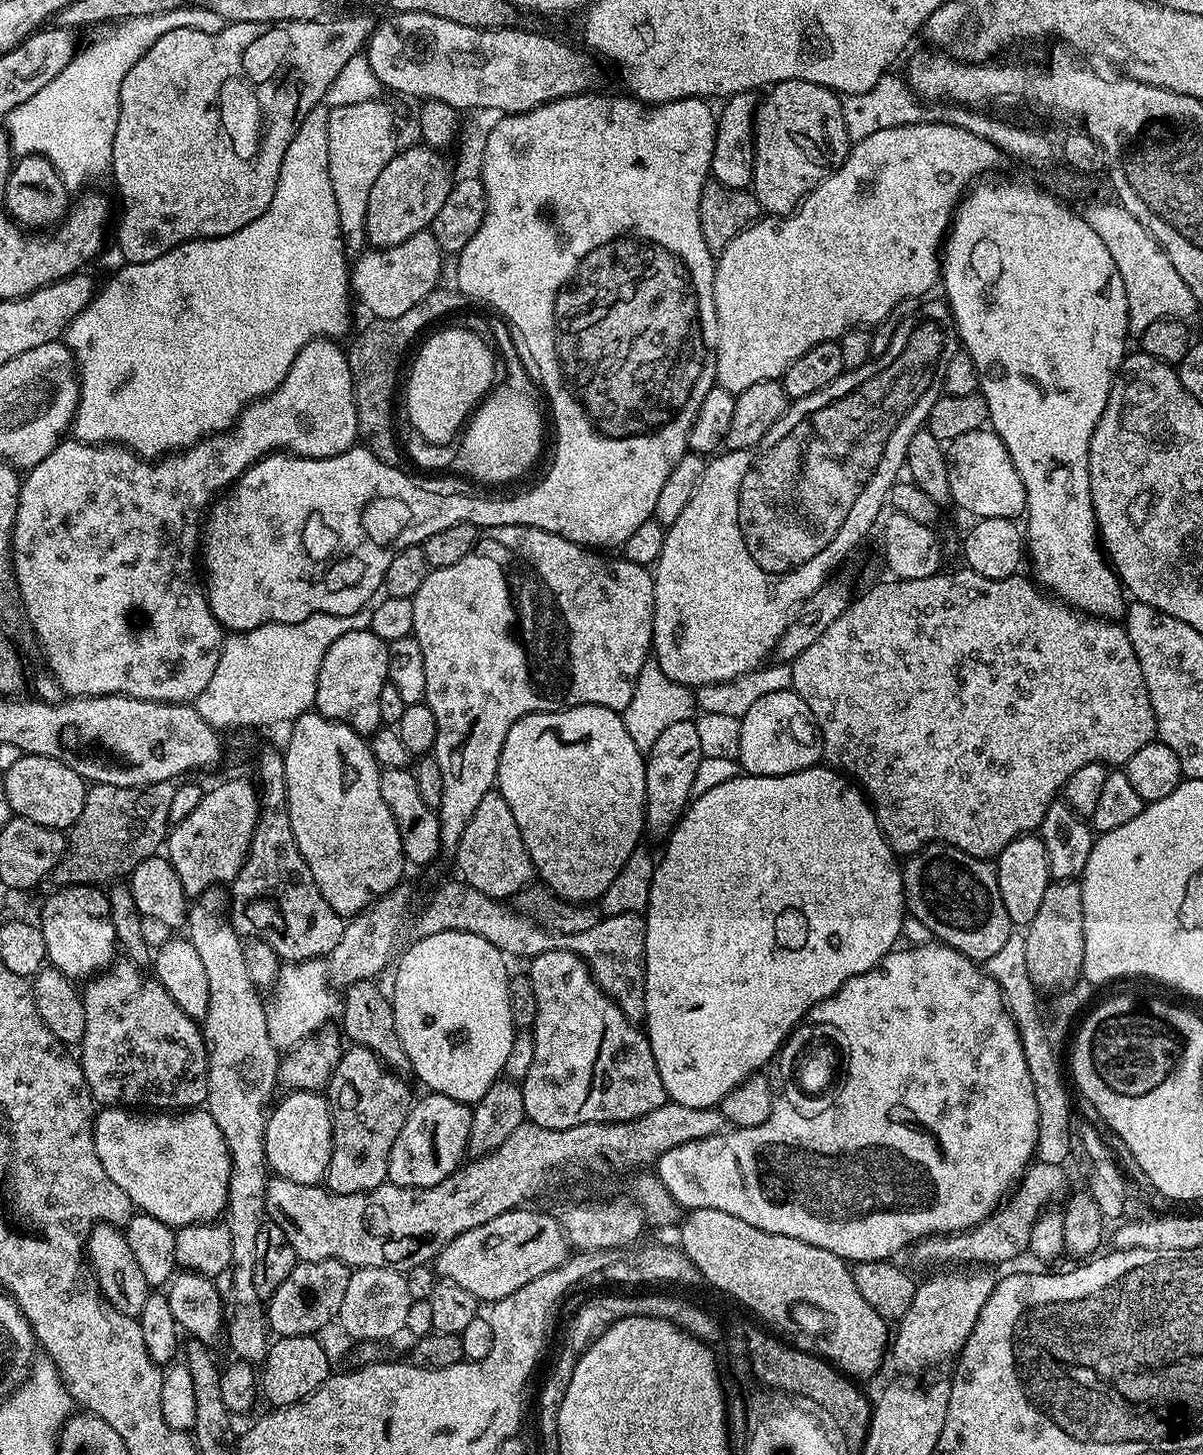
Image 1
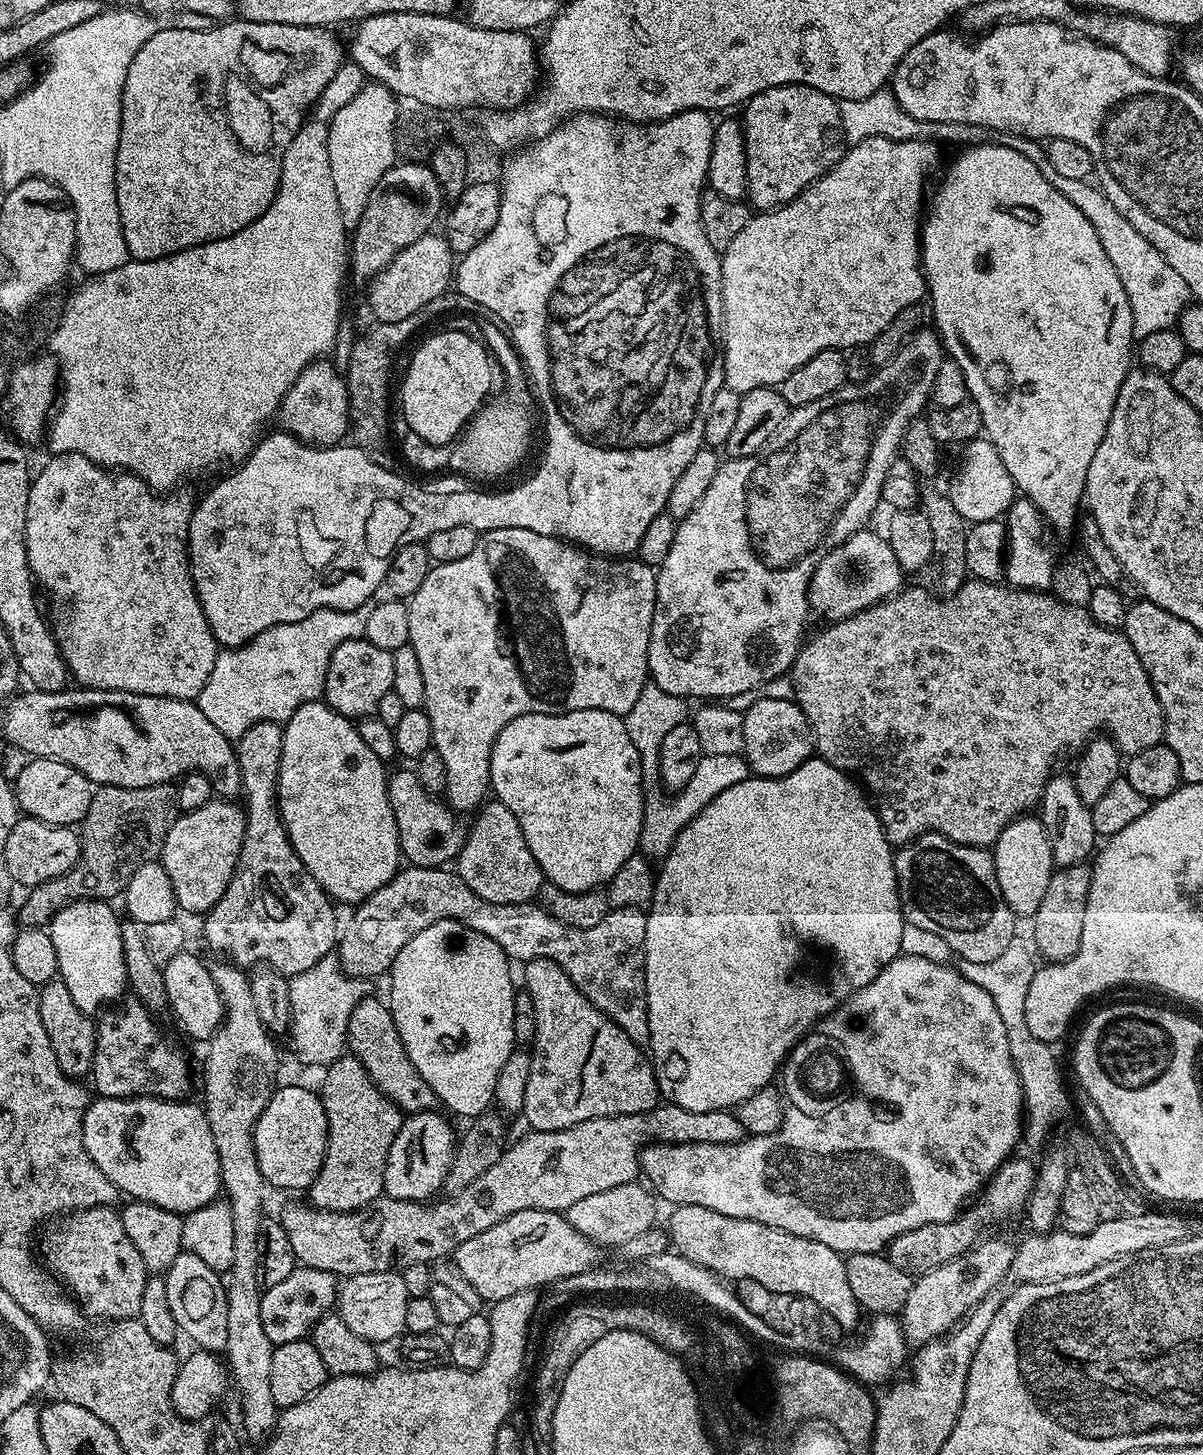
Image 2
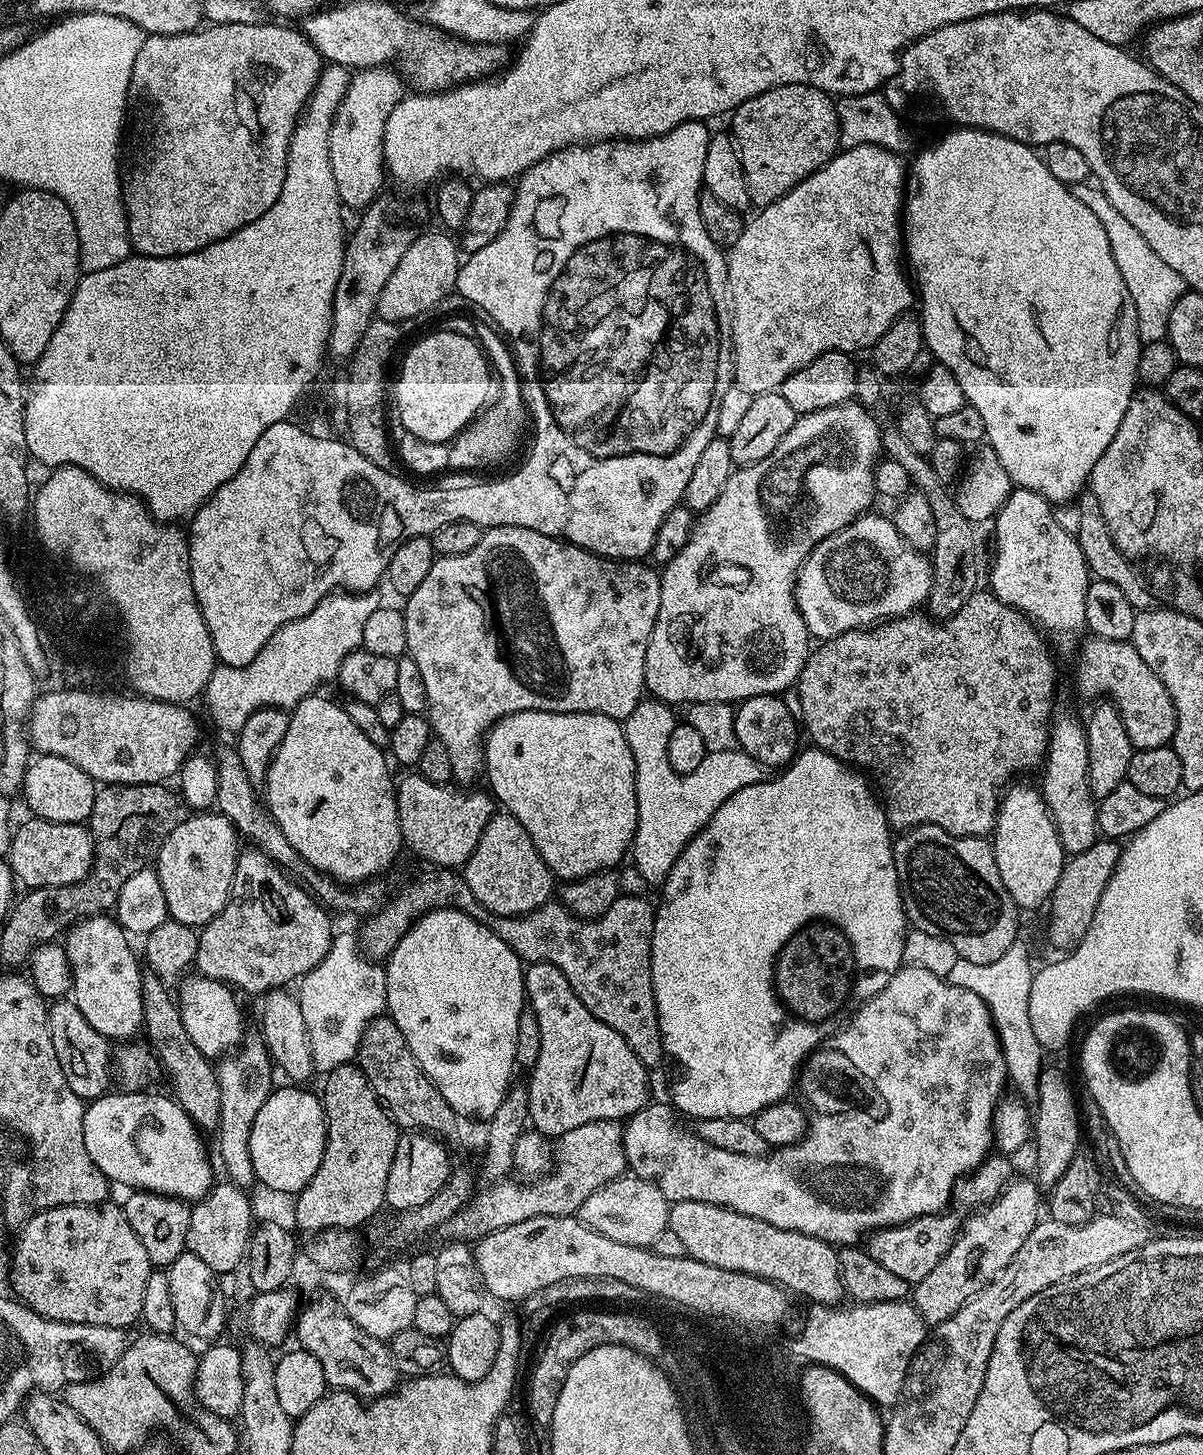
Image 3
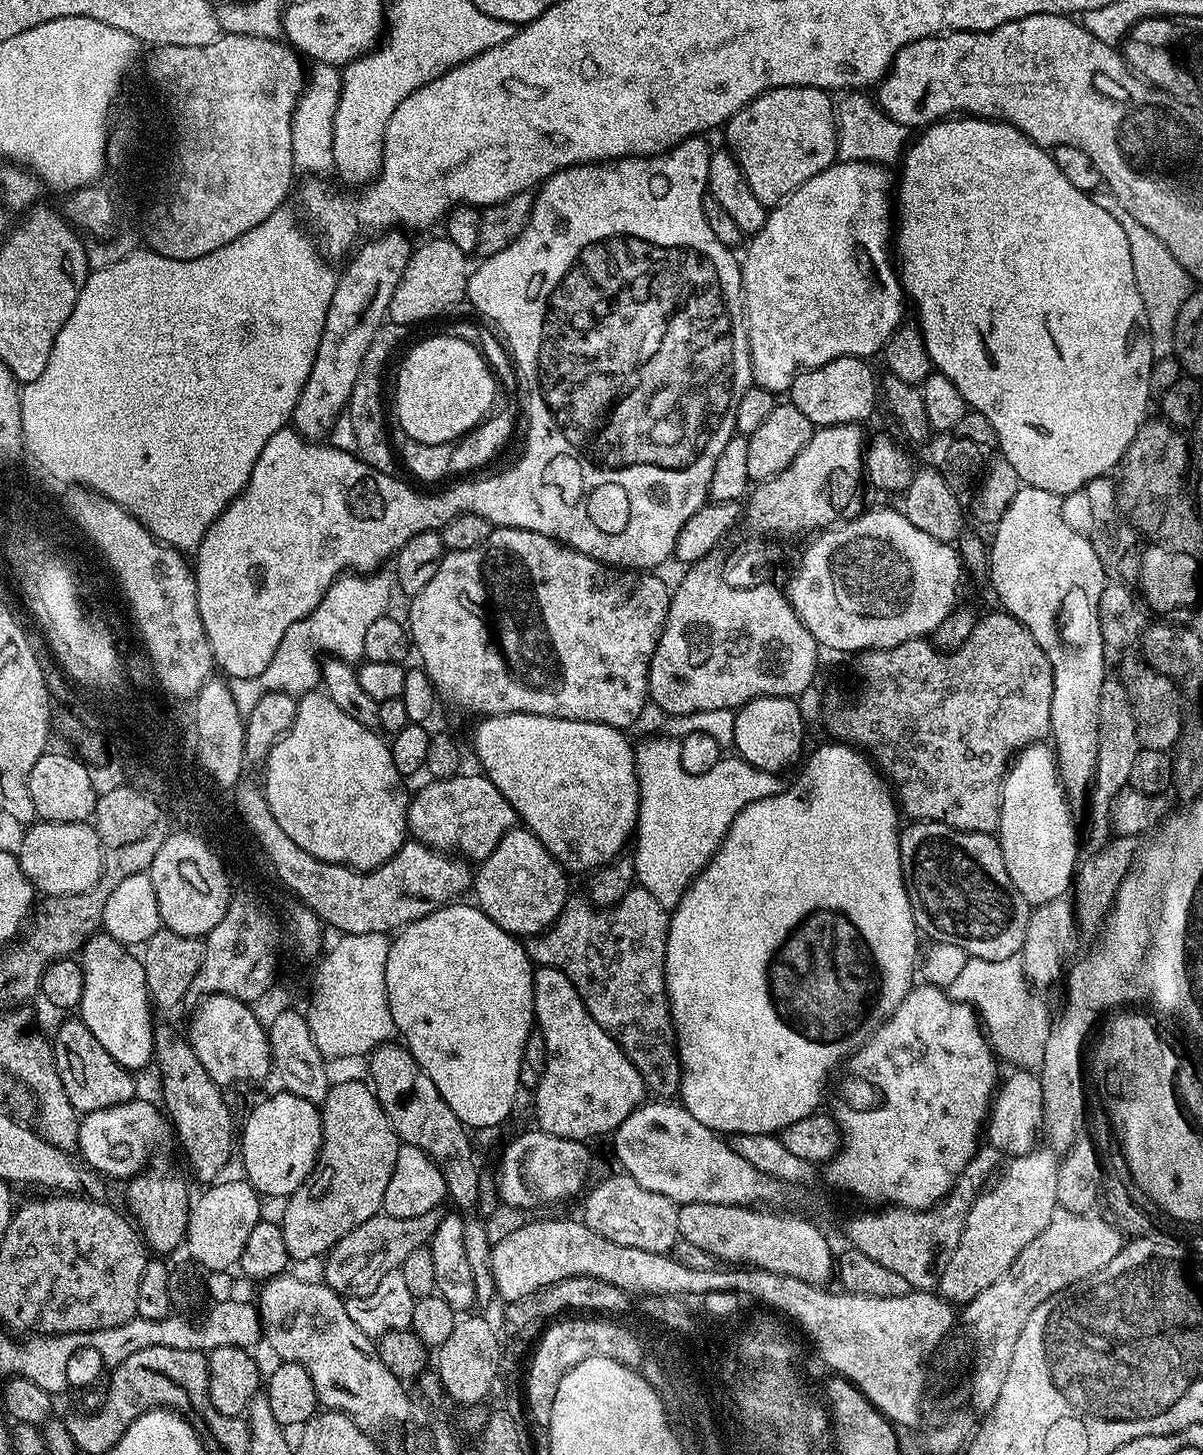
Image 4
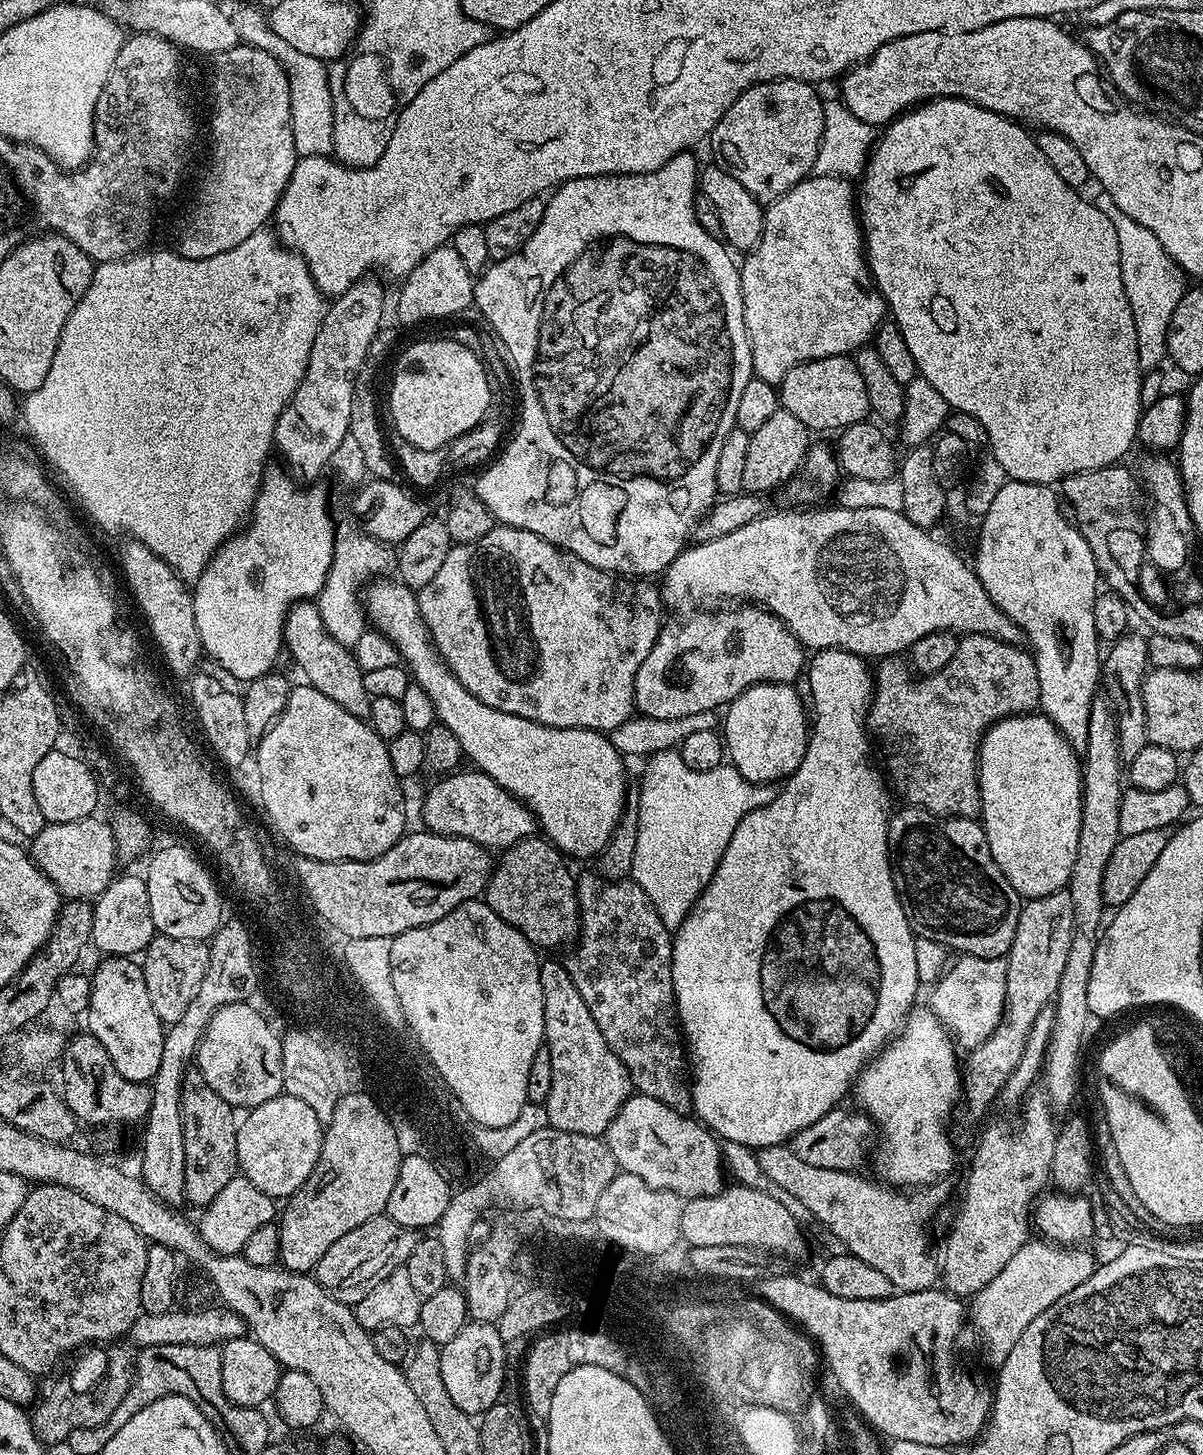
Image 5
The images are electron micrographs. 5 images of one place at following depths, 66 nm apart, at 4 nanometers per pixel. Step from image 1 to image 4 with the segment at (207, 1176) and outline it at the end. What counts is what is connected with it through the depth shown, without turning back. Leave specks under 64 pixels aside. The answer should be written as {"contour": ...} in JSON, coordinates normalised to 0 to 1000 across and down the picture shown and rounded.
{"contour":[[[114,755],[98,760],[71,765],[67,769],[64,790],[69,798],[87,809],[109,810],[119,805],[128,790],[140,777],[140,770],[135,764],[125,757]]]}

